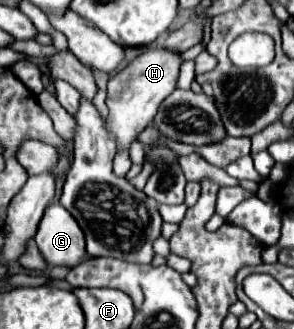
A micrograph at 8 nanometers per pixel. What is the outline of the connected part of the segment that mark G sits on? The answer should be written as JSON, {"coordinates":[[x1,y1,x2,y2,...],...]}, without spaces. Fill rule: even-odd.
{"coordinates":[[59,203,45,209,35,243,43,257,55,265,75,267,85,255,85,237,77,221]]}

